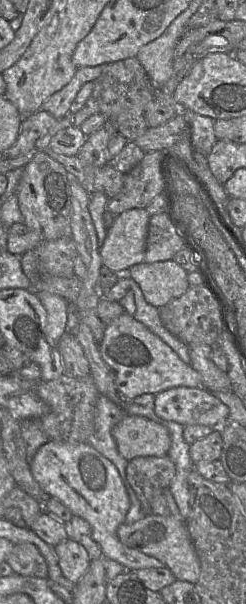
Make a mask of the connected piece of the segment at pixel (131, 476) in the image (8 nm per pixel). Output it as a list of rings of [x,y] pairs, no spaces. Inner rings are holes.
[[[136,457],[126,467],[126,479],[141,504],[144,515],[151,513],[154,495],[169,488],[176,474],[173,461],[162,457]]]

